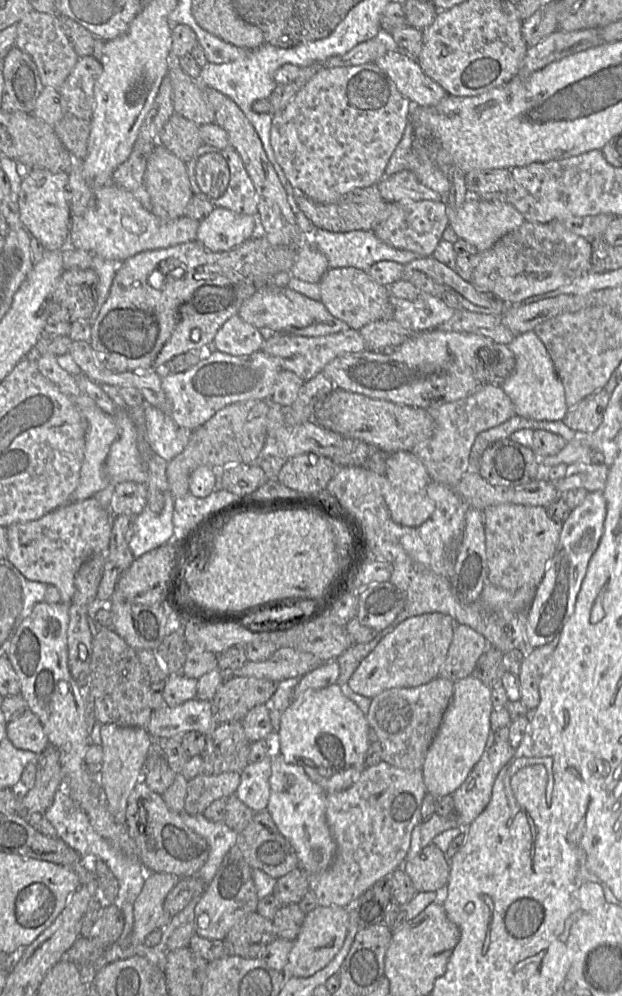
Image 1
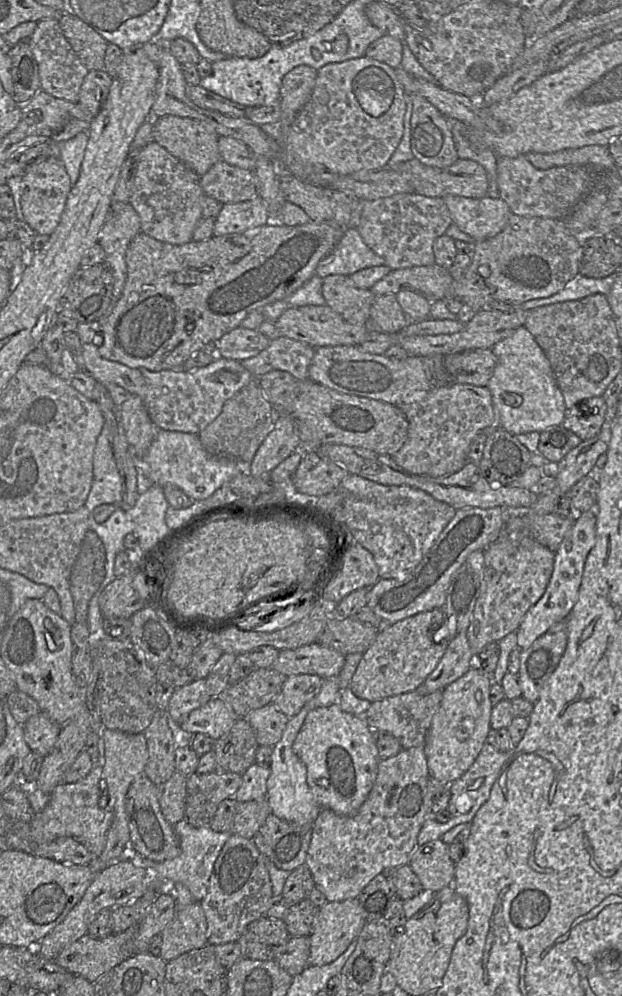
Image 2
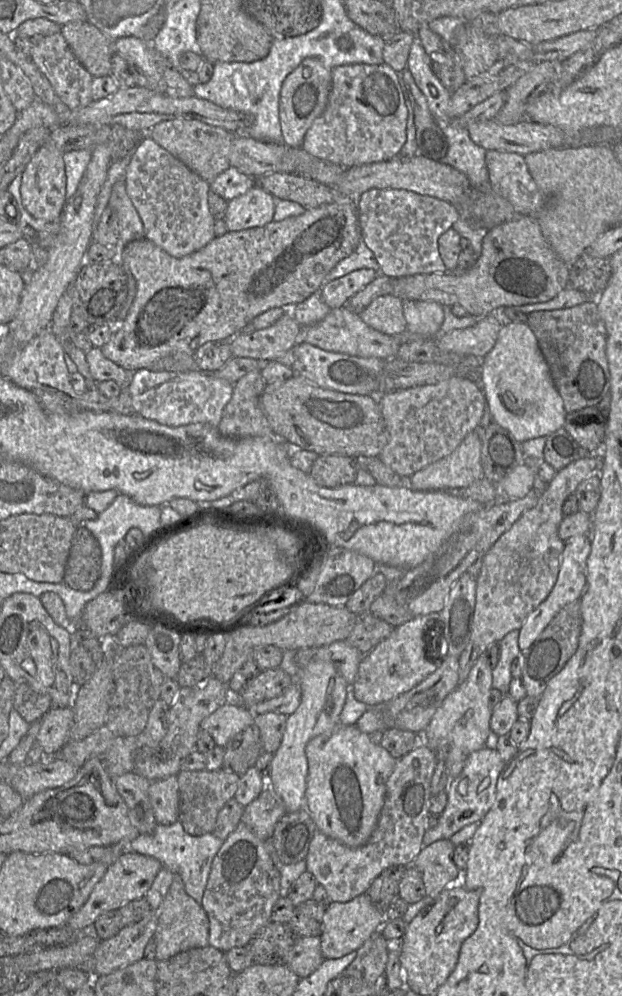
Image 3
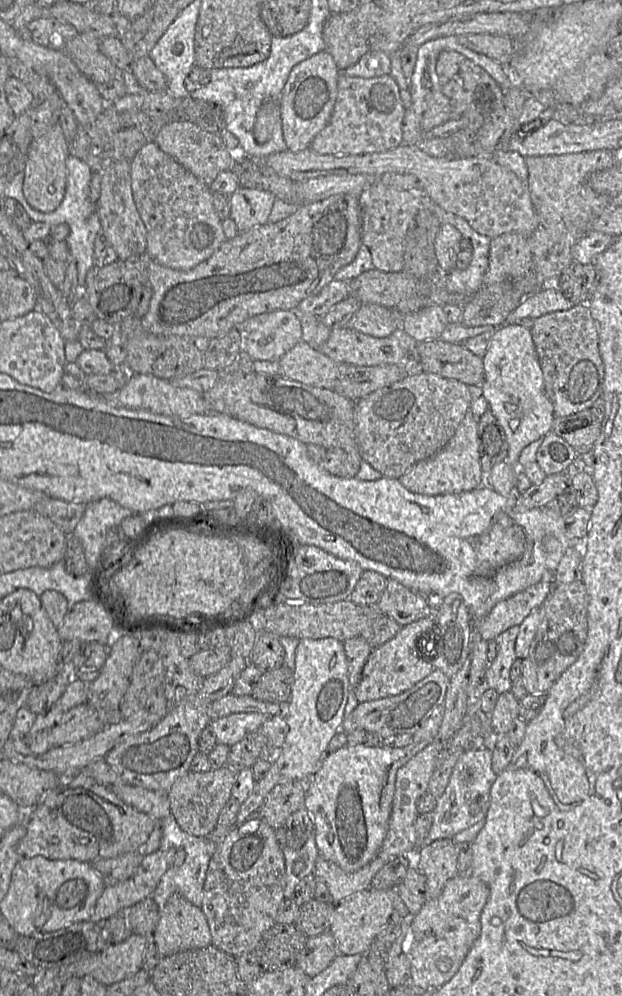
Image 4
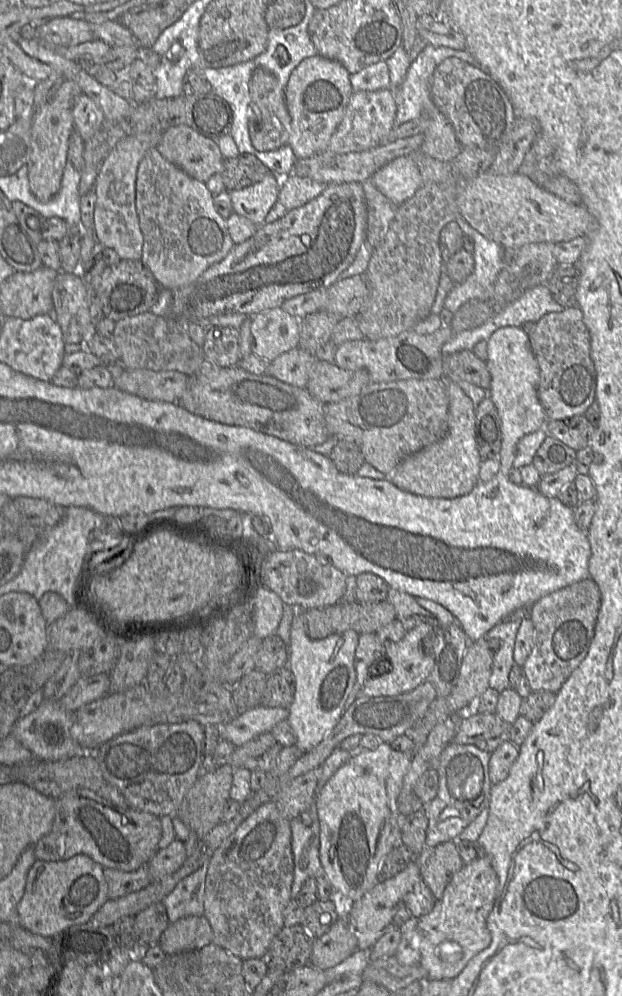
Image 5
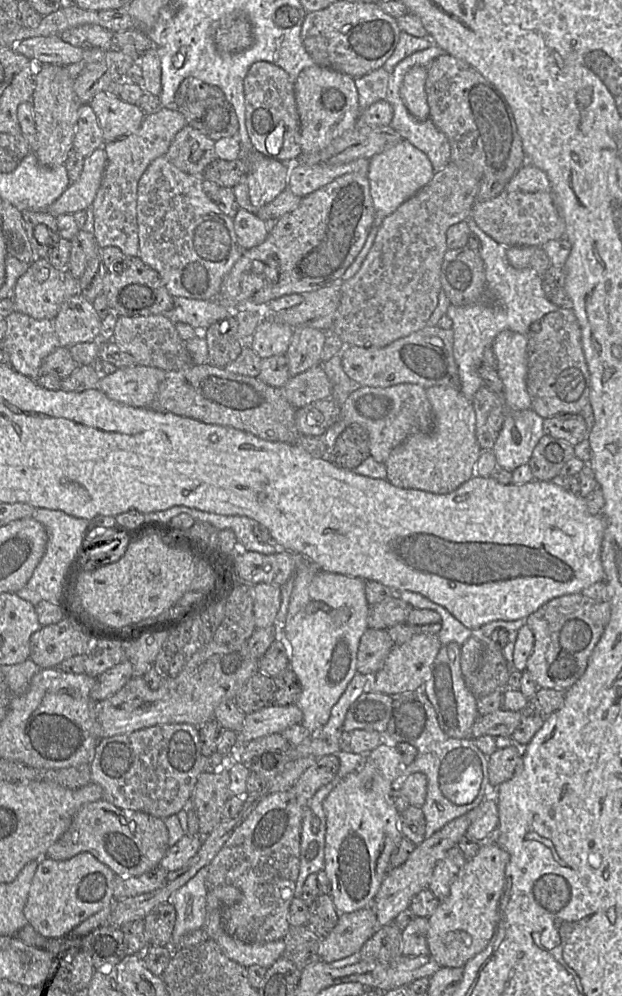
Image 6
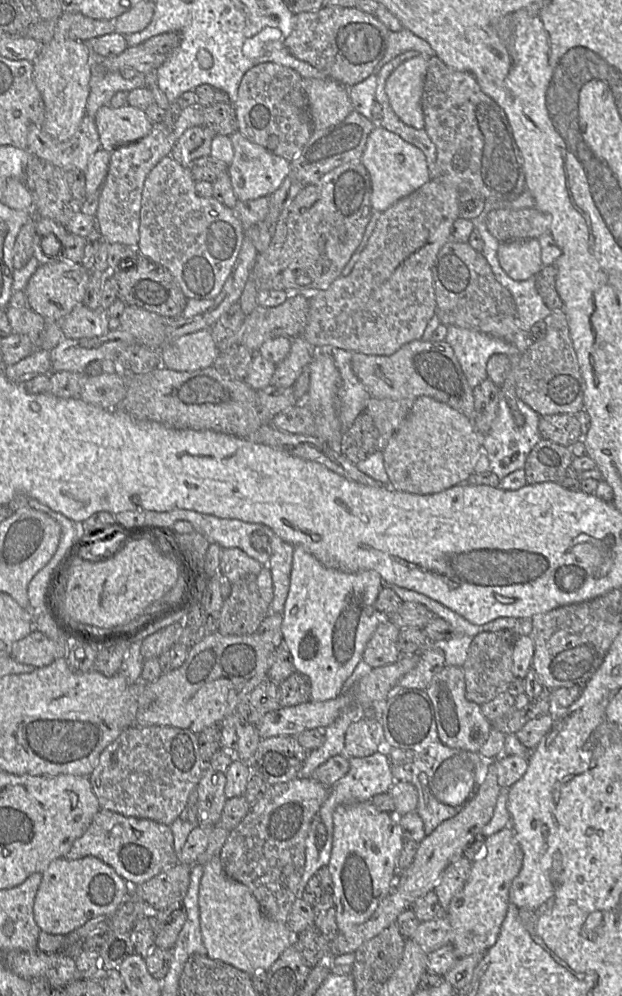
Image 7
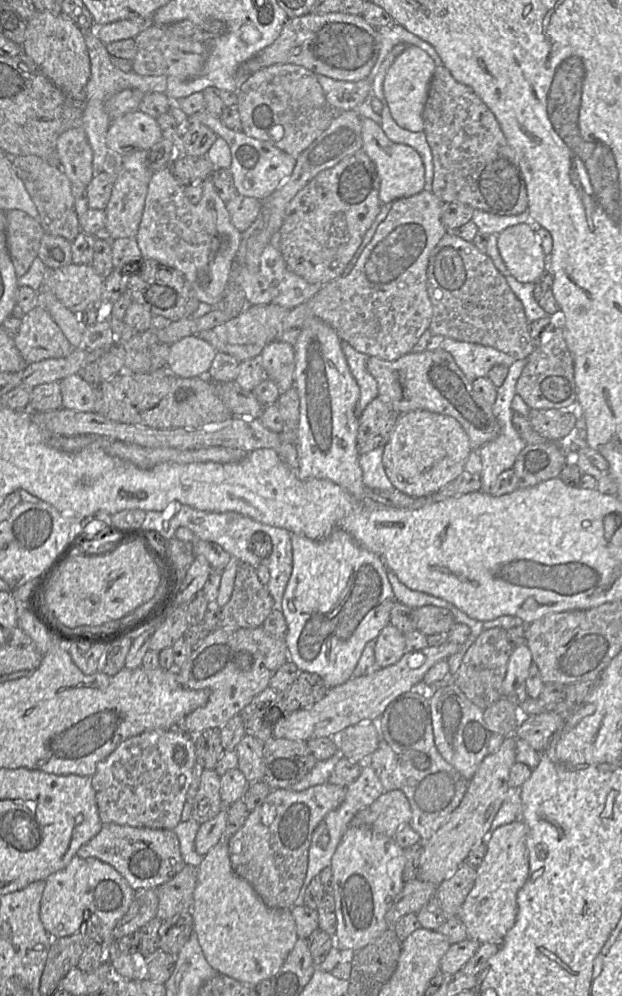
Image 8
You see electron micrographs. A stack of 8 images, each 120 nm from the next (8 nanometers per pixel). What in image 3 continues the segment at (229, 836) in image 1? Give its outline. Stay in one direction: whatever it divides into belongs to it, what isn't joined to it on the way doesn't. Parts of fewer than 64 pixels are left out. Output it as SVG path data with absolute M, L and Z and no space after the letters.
M179 820L172 825L158 824L153 833L141 834L131 841L128 851L156 858L163 866L145 896L152 910L160 909L175 875L181 876L187 894L202 904L213 860L223 842L224 840L212 833L201 836L190 835L184 830Z

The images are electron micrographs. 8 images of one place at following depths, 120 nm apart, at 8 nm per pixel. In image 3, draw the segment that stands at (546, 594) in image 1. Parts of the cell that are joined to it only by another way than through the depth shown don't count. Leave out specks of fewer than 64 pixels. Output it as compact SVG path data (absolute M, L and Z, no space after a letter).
M589 534L572 536L565 541L555 585L547 598L528 615L519 629L518 646L521 651L527 649L532 644L564 606L581 598L585 592L586 564L590 551L591 543Z

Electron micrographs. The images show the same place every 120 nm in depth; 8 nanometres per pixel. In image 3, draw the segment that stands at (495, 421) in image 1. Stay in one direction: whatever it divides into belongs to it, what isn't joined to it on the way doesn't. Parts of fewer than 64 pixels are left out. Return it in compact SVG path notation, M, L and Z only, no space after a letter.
M461 377L375 396L387 434L387 442L378 457L402 477L410 477L451 454L479 424L486 400L480 384Z

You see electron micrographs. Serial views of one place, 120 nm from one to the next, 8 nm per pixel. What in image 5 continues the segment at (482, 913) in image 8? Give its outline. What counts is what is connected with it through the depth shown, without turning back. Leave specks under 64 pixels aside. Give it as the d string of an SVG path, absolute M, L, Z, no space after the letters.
M479 851L479 856L452 877L443 896L433 909L418 919L419 965L426 979L453 980L491 941L487 918L498 892L498 877L490 860Z

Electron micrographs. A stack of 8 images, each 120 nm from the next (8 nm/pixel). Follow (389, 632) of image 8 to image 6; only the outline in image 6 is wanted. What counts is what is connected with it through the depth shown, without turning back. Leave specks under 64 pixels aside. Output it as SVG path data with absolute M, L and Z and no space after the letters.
M368 628L361 636L357 652L357 672L373 676L394 647L385 629Z

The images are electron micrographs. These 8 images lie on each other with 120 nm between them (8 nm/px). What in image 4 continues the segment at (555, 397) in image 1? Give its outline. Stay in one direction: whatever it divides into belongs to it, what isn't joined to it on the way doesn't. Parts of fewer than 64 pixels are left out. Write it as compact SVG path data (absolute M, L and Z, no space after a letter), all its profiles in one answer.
M519 324L499 326L482 358L484 380L481 384L489 409L503 427L509 445L504 462L518 466L521 451L552 430L554 408L544 390L544 379L531 332Z

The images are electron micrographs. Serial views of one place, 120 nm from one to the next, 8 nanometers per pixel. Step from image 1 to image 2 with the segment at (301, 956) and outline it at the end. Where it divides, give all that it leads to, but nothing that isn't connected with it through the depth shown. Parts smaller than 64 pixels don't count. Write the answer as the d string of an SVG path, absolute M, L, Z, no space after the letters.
M357 900L327 902L320 907L308 937L310 943L309 965L322 966L335 961L357 939L366 924L365 914Z

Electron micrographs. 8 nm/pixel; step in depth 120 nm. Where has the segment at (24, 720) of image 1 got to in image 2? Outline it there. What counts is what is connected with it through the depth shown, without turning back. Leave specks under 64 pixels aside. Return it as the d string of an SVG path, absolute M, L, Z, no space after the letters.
M40 712L23 724L24 740L32 752L44 757L53 749L61 728Z

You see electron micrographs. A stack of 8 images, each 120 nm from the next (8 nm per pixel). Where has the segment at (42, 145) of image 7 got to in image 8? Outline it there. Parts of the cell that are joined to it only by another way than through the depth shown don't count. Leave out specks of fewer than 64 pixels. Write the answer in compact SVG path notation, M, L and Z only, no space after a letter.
M82 126L62 133L56 143L59 166L72 184L88 186L93 176L93 151Z

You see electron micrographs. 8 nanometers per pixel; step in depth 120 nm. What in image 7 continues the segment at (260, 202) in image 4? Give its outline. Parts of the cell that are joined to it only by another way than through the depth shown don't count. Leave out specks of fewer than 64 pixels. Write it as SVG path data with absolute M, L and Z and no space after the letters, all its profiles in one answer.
M239 131L228 136L232 142L234 156L228 165L228 174L238 201L268 197L276 191L289 175L290 162L268 151L265 147L250 142Z

